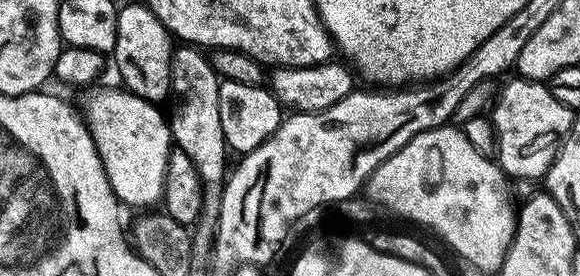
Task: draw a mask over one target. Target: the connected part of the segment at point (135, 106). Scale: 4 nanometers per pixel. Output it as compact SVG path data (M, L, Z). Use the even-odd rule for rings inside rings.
M88 87L83 90L84 109L82 116L90 135L94 139L94 147L98 151L98 159L102 159L102 167L106 171L106 179L110 179L112 194L121 206L144 205L140 207L152 207L161 200L164 195L164 176L166 175L166 163L171 155L174 142L172 139L172 126L169 118L159 113L153 102L142 99L138 95L129 93L123 87L117 89L100 89L101 87Z

